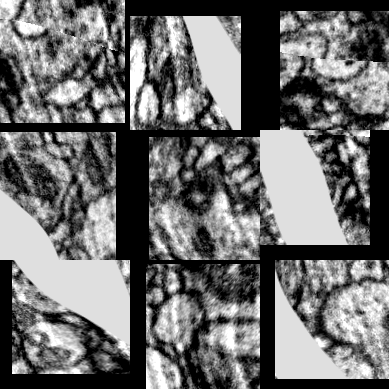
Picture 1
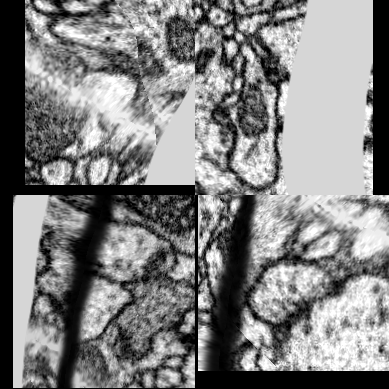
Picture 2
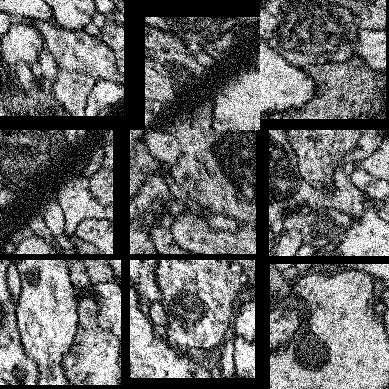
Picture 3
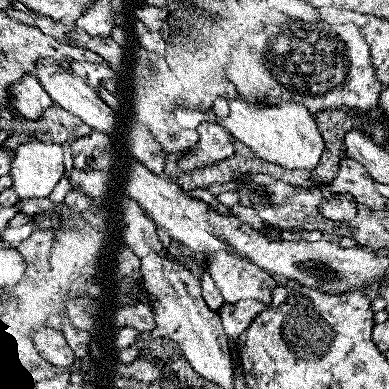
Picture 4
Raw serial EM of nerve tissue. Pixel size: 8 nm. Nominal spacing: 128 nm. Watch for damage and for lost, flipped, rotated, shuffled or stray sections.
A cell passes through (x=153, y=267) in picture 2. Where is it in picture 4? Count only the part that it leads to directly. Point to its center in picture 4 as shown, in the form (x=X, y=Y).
(x=308, y=63)

